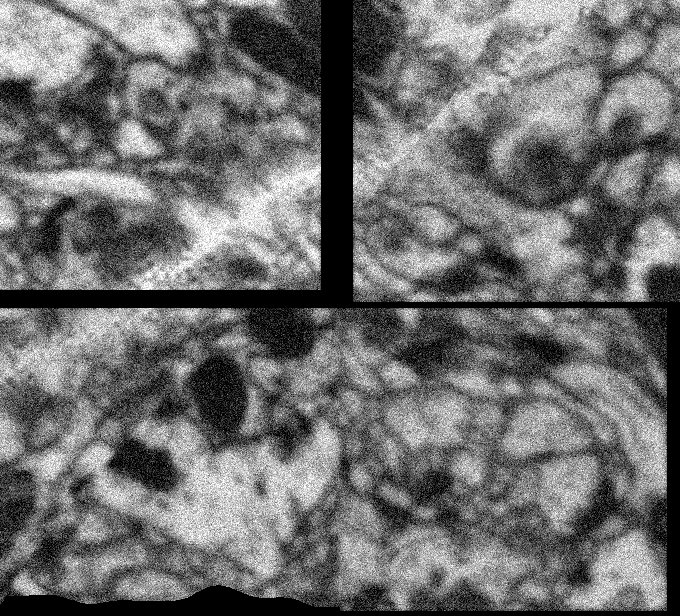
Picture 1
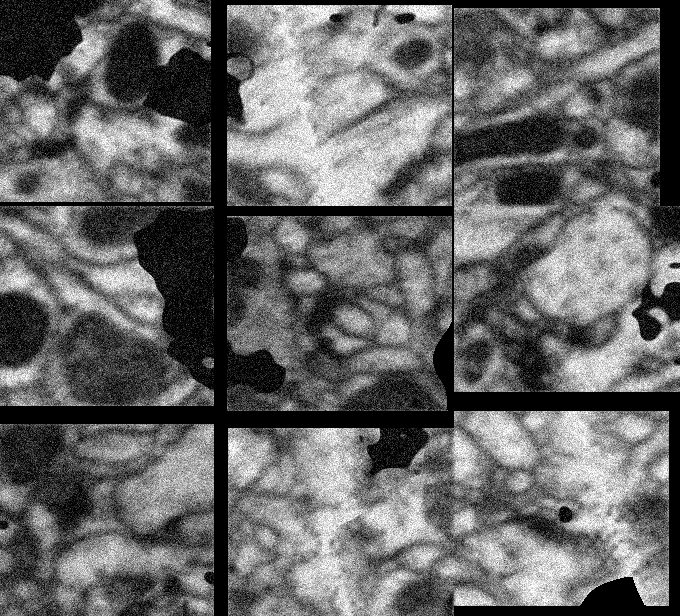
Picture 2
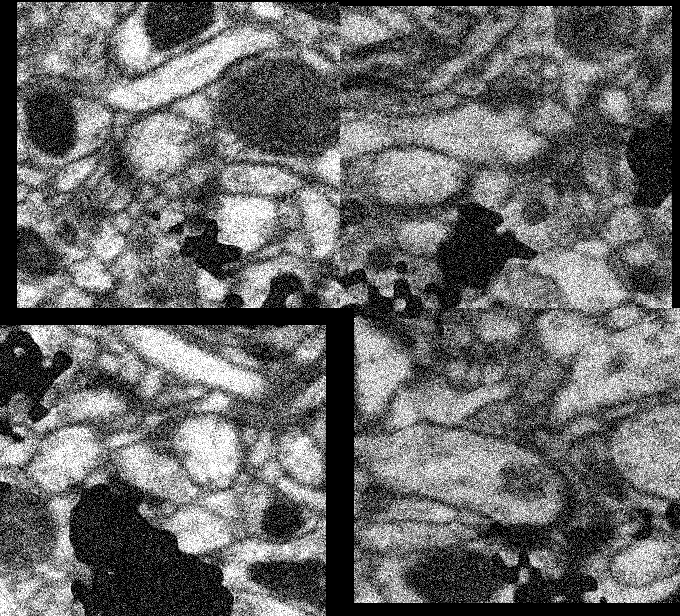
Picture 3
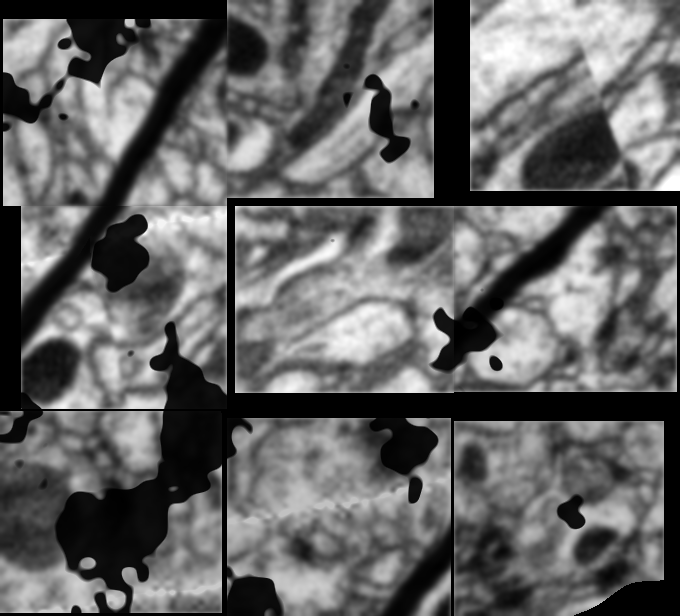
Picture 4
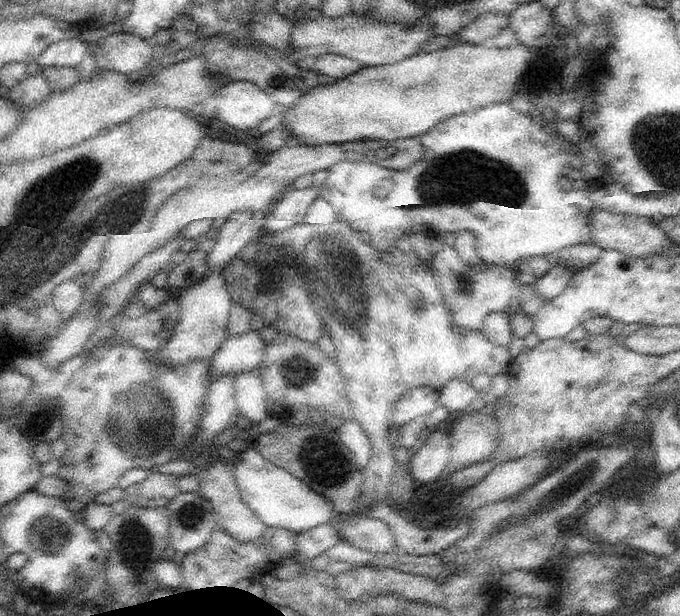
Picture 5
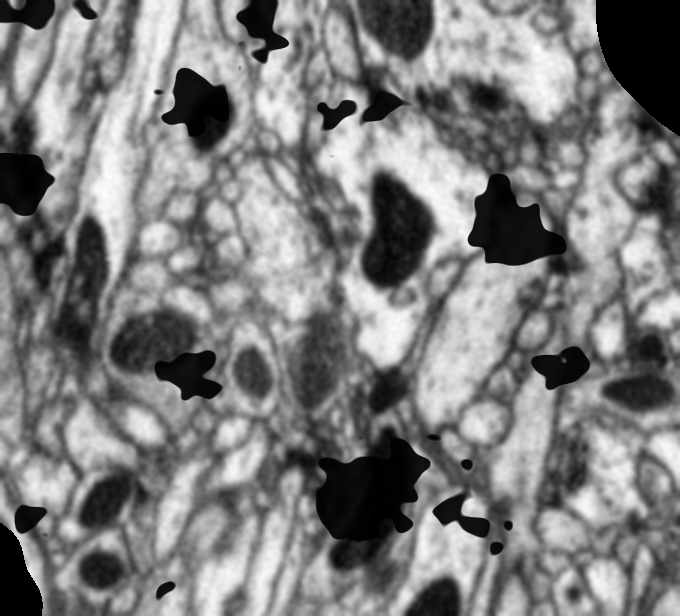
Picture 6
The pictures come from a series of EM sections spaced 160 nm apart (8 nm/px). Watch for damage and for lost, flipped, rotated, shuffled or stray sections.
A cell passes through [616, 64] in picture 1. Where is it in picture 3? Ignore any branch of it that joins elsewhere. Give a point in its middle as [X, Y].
[426, 236]

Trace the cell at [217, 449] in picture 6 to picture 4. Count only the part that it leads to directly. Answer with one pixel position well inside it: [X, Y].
[174, 162]

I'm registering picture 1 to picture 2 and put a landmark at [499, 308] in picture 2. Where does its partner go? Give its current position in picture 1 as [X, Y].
[105, 85]

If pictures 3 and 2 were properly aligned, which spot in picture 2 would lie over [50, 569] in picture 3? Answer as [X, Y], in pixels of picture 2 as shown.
[294, 534]

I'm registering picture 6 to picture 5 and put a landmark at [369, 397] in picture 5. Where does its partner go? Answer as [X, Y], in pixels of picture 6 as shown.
[225, 308]

